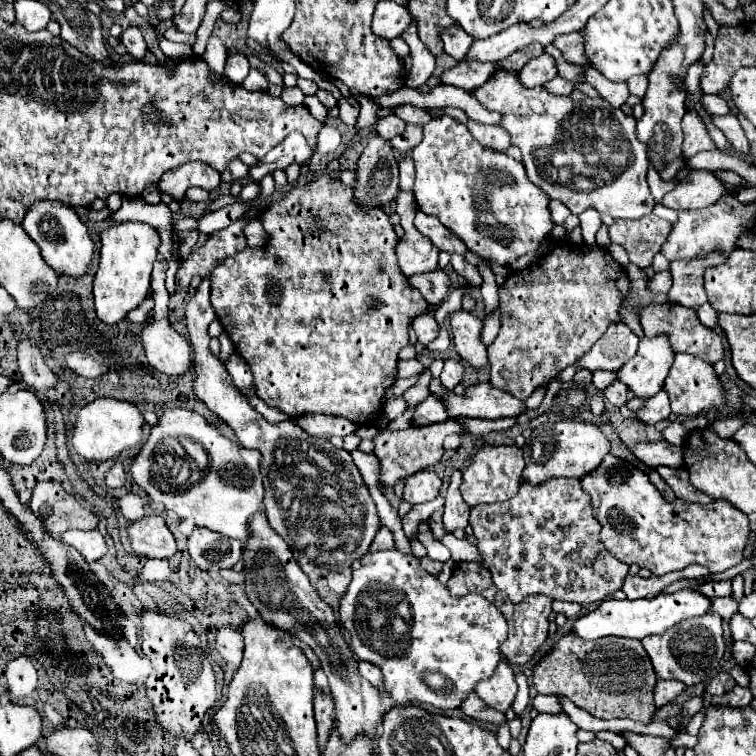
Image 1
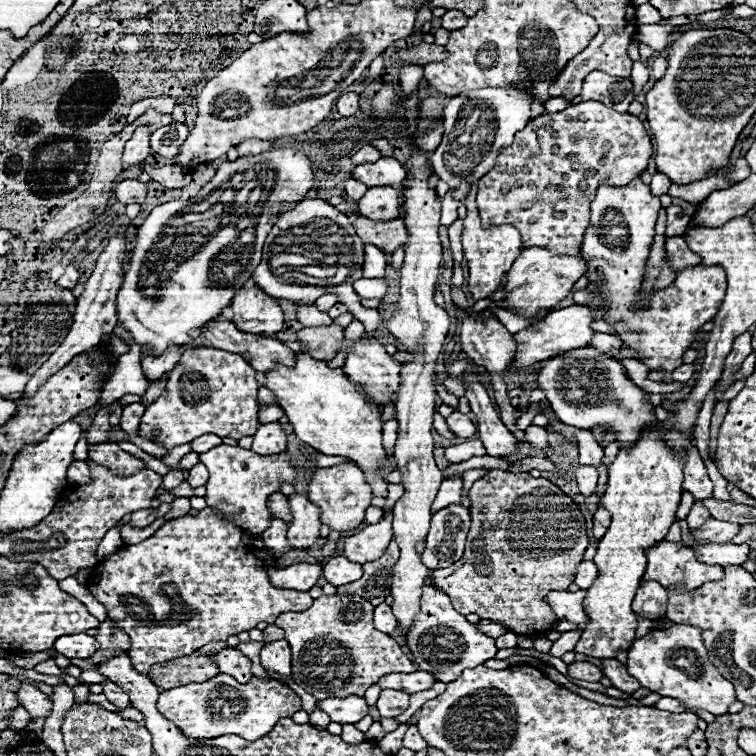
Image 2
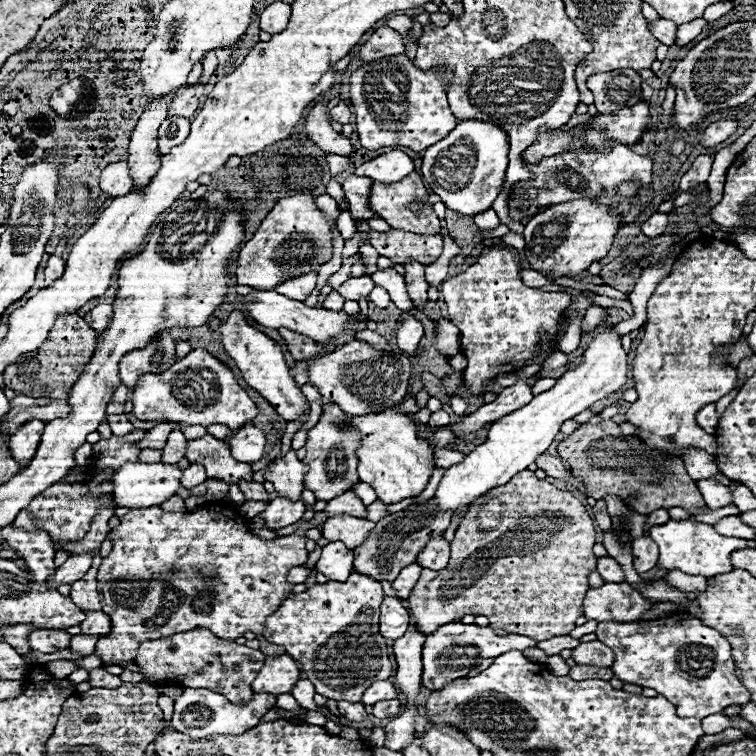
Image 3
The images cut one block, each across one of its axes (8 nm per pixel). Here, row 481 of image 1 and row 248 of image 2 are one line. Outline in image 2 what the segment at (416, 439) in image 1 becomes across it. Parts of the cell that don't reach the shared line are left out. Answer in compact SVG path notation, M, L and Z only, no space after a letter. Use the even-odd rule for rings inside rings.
M364 216L354 220L354 228L358 236L362 236L364 244L374 244L384 252L394 252L408 242L408 228L404 226L402 218L388 220L388 222L374 222Z

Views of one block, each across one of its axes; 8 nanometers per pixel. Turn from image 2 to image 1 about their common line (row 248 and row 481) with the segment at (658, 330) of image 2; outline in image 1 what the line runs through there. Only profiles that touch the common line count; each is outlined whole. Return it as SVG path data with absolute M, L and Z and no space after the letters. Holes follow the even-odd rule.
M612 454L590 476L582 478L582 490L590 496L594 516L602 524L604 548L626 564L638 564L660 576L690 564L706 566L716 574L742 562L742 550L752 532L750 520L724 498L710 504L666 502L642 470Z

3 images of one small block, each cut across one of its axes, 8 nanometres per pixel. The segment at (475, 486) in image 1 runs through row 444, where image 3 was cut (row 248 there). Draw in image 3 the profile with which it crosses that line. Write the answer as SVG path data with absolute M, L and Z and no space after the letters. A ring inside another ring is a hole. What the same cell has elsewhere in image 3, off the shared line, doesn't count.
M496 242L496 244L486 246L482 250L482 254L478 256L476 264L472 264L466 272L462 272L454 278L448 278L442 284L442 298L448 304L448 316L460 330L462 354L468 358L468 366L464 370L464 390L472 396L484 394L486 384L492 378L496 378L498 374L516 372L518 368L522 368L526 364L526 360L530 360L538 352L538 346L542 342L540 332L544 330L544 332L548 332L548 336L554 334L564 308L568 308L568 304L570 304L568 294L542 292L538 288L528 288L520 278L520 270L522 270L520 252L508 250L506 244Z

